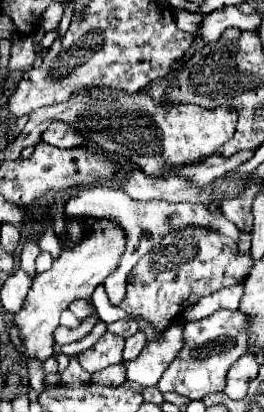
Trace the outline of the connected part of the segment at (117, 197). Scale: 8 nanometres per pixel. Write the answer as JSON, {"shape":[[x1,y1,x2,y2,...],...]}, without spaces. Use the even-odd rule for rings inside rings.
{"shape":[[88,187,78,191,76,197,72,197,66,207,64,207,64,215,86,215,86,217,106,217,112,219,116,223,120,223,120,227,124,227,126,235,128,235,128,245,126,245,126,253,120,261,120,269,116,269,106,281,104,281,104,289,106,295,110,299,112,305,120,305,124,295,126,295,126,275,130,275,130,271,136,267,136,263,148,253,152,251,152,247,156,247,158,243,162,243,162,239,178,229,186,229,190,225,202,225,202,227,214,227,216,231,222,231,226,237,238,241,242,231,238,231,222,213,212,215,206,205,192,205,192,203,168,203,168,201,134,201,128,199,126,193,122,193,120,189,114,187]]}

